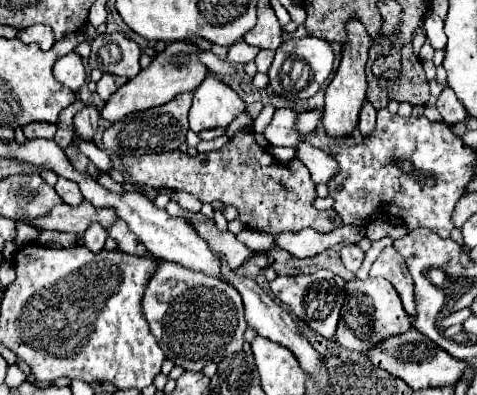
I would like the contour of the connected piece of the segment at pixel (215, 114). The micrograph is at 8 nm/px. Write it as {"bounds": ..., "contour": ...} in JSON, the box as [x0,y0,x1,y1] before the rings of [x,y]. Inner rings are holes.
{"bounds":[189,76,245,132],"contour":[[[209,76],[193,92],[189,128],[193,132],[201,132],[207,128],[229,126],[243,110],[245,102],[237,96],[237,92],[225,86],[221,80]]]}

